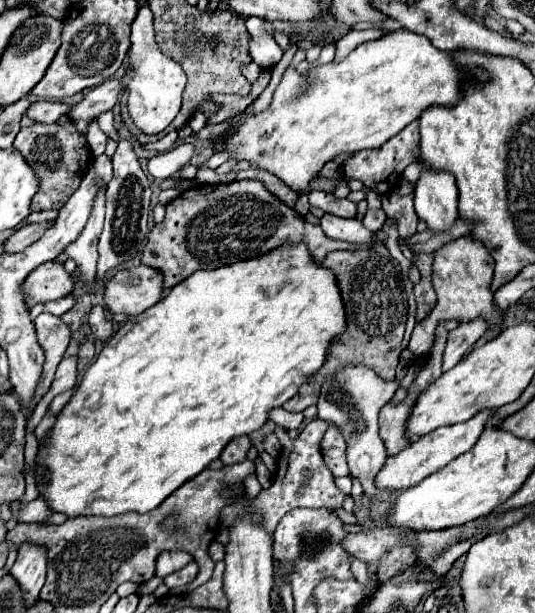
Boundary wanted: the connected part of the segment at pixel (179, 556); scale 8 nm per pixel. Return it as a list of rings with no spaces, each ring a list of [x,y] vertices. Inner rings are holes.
[[[163,551],[157,557],[157,577],[167,577],[169,573],[181,569],[191,561],[191,555],[185,551]]]

